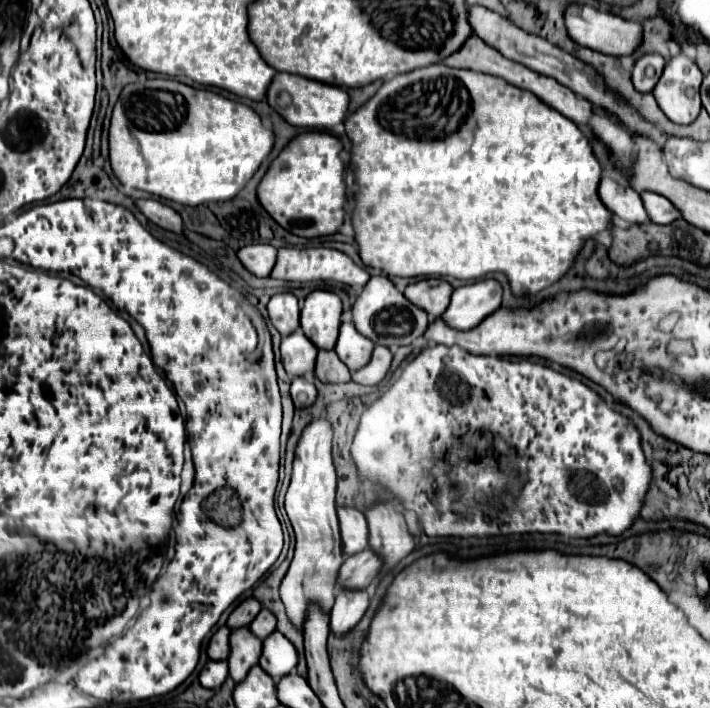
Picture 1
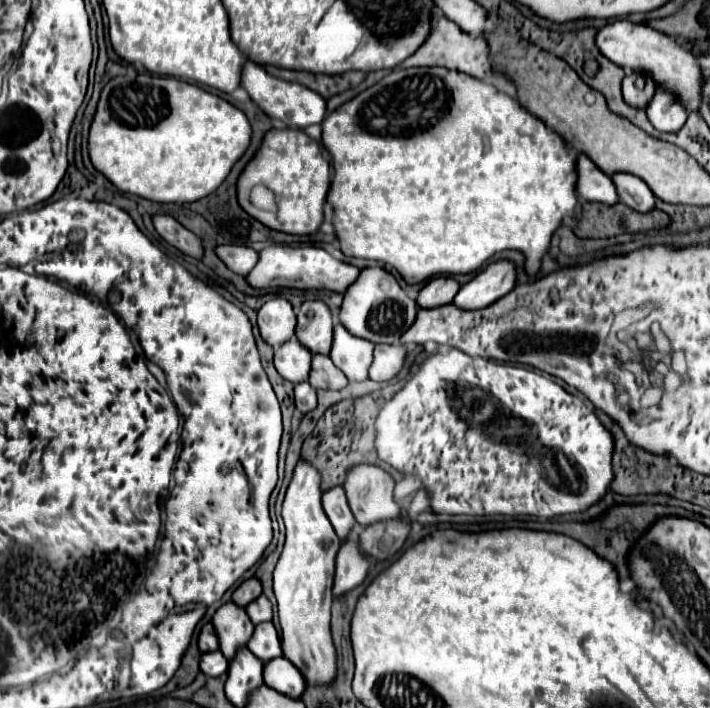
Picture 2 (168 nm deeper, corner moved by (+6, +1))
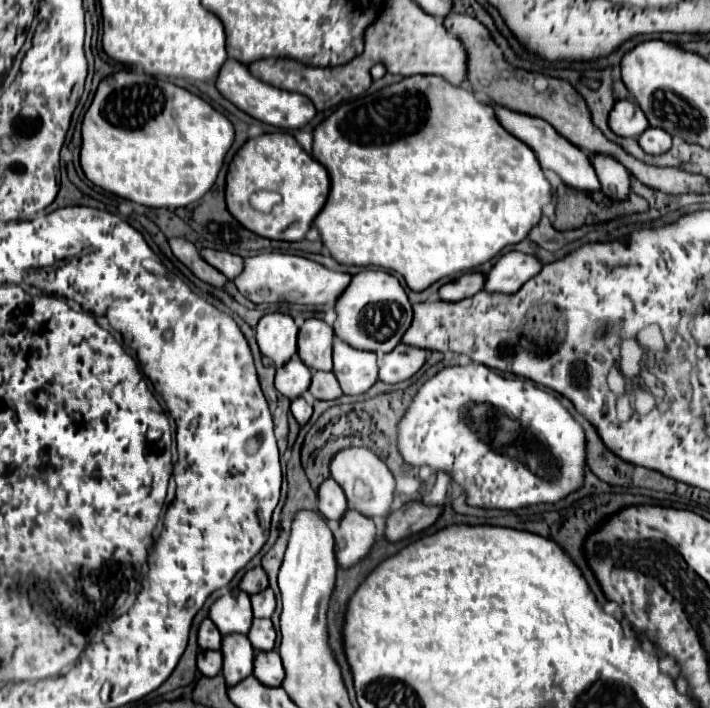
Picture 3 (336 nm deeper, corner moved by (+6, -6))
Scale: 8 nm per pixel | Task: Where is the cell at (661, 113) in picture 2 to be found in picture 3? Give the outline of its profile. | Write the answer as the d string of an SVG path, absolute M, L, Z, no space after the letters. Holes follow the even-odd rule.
M646 128L638 142L648 154L662 154L672 146L672 136L660 128Z

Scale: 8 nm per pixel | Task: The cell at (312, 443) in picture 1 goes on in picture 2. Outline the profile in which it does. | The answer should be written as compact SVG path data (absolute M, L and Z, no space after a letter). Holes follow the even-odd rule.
M302 461L282 503L286 543L274 569L274 593L282 627L282 653L302 673L306 685L332 685L336 679L336 647L330 633L330 607L334 585L334 559L340 539L320 503L320 475Z

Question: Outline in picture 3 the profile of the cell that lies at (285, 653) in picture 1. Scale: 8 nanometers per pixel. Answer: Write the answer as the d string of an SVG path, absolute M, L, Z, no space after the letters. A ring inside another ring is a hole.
M254 620L248 632L248 640L254 652L270 652L276 644L276 630L270 620Z

